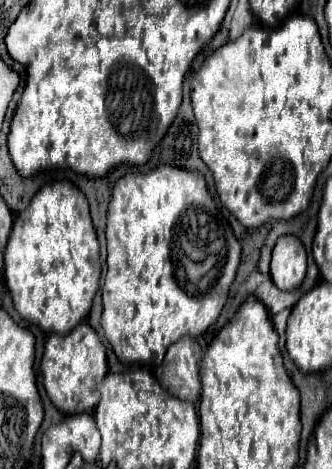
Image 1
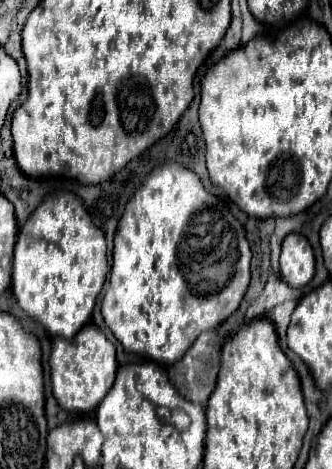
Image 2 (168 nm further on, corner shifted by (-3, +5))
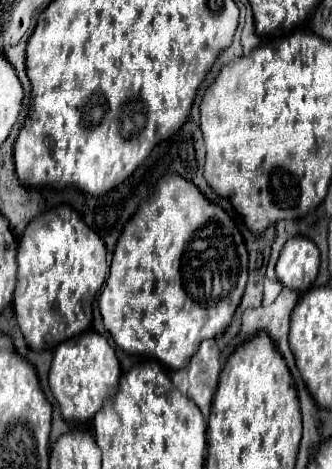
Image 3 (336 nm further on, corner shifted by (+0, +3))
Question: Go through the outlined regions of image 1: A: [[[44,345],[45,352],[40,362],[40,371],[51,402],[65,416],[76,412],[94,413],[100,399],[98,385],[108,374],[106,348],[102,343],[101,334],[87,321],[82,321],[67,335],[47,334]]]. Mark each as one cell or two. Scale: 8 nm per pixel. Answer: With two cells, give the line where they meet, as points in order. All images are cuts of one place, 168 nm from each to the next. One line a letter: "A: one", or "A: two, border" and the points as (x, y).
A: one

